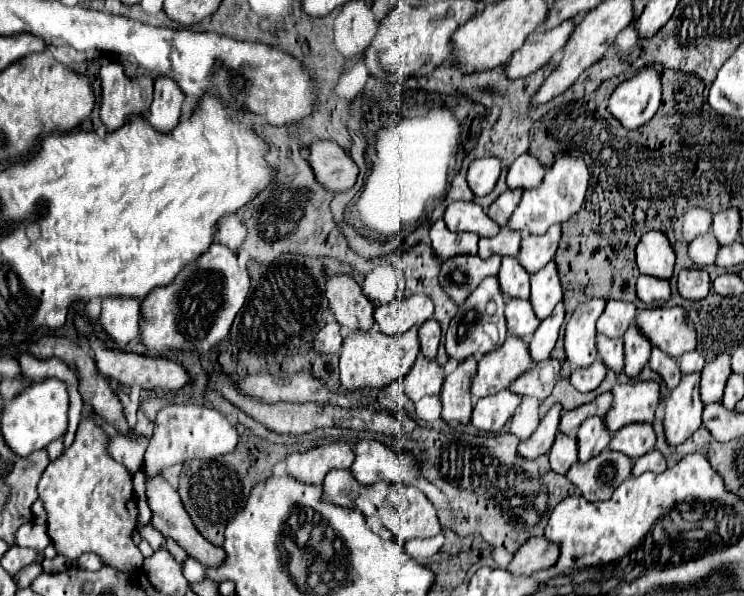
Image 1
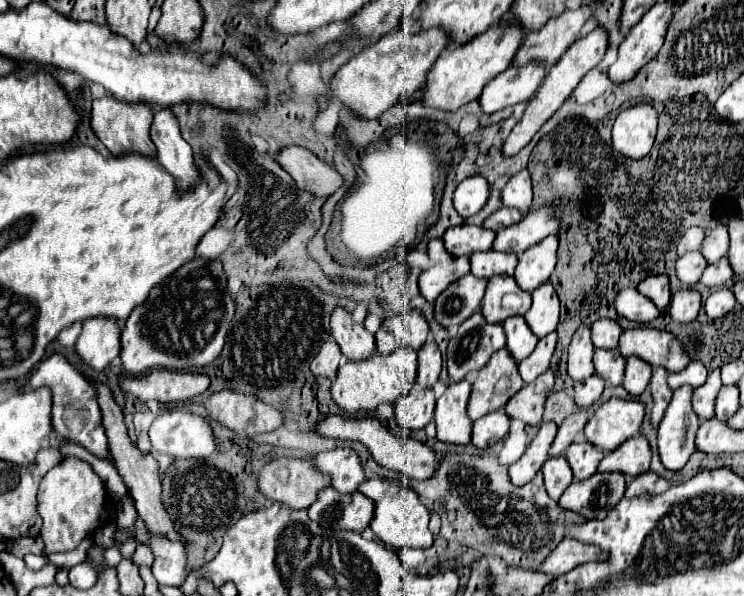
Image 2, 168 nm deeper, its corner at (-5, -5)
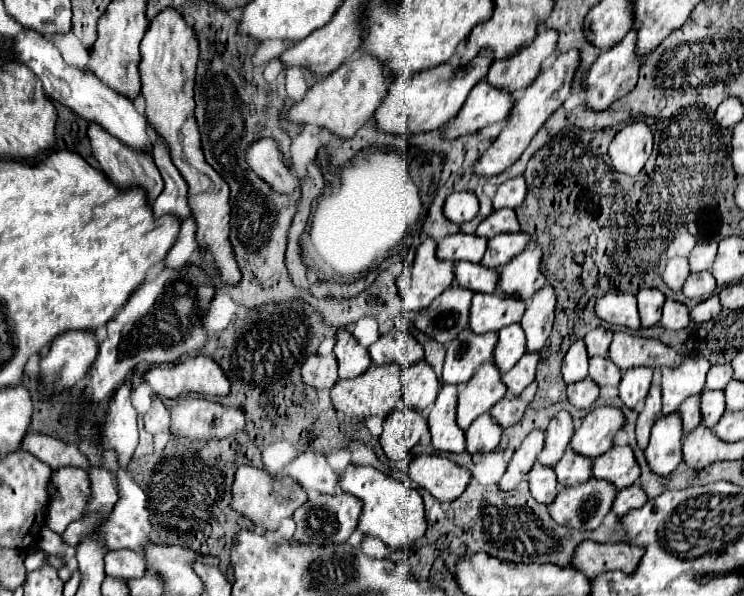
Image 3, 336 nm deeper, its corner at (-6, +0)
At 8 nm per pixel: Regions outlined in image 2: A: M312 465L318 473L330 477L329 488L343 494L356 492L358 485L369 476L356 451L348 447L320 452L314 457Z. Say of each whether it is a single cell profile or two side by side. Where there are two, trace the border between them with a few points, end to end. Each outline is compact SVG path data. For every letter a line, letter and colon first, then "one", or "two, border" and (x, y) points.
A: one

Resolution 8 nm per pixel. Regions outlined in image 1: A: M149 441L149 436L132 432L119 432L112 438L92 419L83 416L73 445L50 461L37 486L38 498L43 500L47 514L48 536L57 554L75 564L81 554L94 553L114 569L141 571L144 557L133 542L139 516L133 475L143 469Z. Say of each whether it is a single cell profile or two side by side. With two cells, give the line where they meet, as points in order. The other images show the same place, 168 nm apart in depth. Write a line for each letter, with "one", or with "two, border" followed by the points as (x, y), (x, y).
A: two, border (111, 437), (107, 446), (108, 451), (132, 475)

